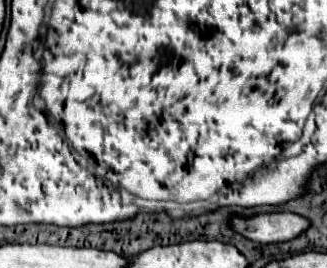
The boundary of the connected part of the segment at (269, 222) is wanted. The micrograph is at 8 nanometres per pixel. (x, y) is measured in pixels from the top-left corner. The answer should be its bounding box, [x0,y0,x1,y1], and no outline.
[235,213,311,243]

